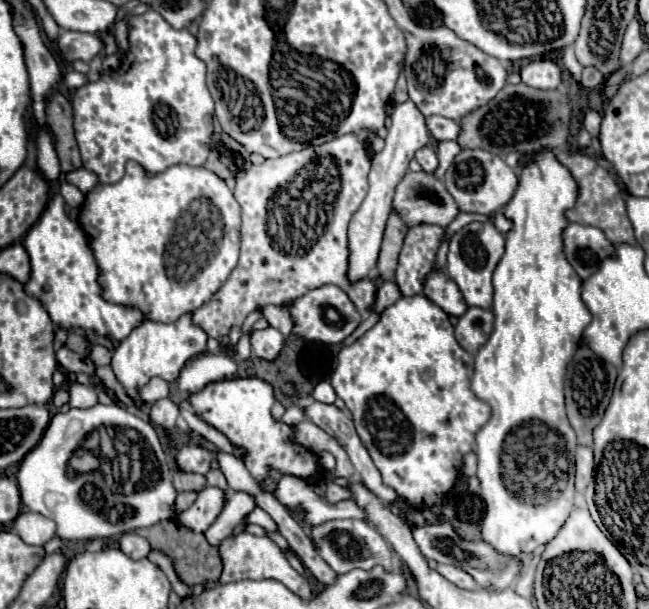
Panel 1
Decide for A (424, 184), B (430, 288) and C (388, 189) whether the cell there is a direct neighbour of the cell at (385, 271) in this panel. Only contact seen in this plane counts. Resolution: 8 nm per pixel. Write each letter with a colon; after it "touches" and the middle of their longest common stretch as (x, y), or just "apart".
A: touches (401, 217)
B: apart
C: touches (382, 240)

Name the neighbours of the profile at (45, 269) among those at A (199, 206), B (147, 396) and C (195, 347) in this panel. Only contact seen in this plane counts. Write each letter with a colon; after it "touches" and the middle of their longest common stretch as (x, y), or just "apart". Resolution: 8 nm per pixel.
A: touches (100, 273)
B: apart
C: touches (131, 330)

